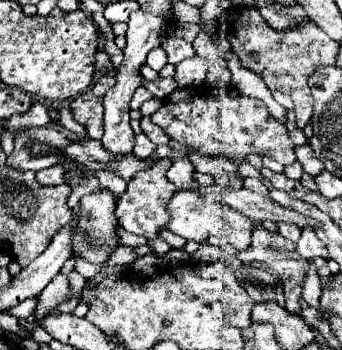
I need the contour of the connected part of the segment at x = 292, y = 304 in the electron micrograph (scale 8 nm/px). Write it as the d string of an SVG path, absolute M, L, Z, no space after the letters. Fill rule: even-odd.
M254 224L254 230L252 230L252 244L250 248L246 250L240 250L238 252L238 258L244 262L244 264L252 264L252 262L258 262L266 268L272 268L276 270L276 274L282 278L284 282L284 296L286 296L286 310L292 312L292 314L300 314L302 306L300 306L300 294L302 294L302 282L304 282L304 276L308 272L308 266L310 262L300 258L298 252L296 252L296 244L290 242L290 240L284 240L278 232L270 232L266 230L262 224Z

